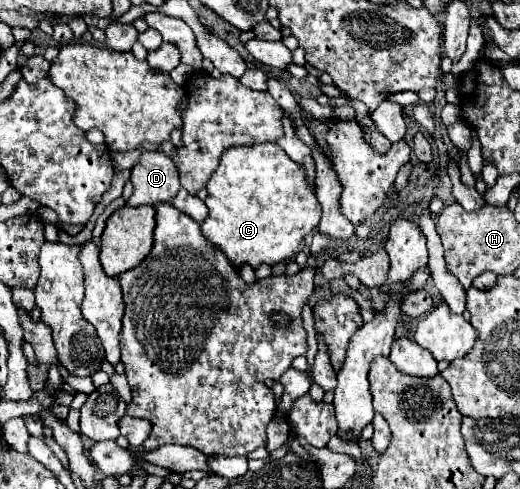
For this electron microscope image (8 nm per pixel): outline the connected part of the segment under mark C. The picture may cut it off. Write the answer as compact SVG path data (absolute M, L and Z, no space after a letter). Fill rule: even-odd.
M264 142L264 144L252 144L252 146L236 146L222 154L218 170L212 174L206 196L206 206L210 210L208 218L200 224L202 234L214 242L236 266L250 264L252 268L258 268L260 264L278 264L288 262L298 252L300 242L306 234L310 234L314 228L318 228L322 218L322 208L316 198L314 186L306 178L306 170L302 164L290 160L290 156L276 144L276 142Z

